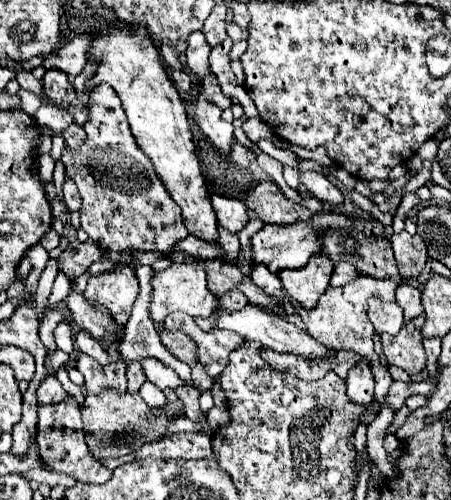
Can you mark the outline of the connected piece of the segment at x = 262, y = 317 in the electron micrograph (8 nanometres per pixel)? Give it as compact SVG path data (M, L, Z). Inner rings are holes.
M248 304L242 310L234 312L234 314L220 314L216 328L224 328L224 330L232 330L236 334L240 334L244 340L256 340L262 346L268 346L276 352L288 352L288 354L298 354L298 356L310 356L312 360L316 360L318 356L326 356L326 352L336 352L334 348L326 348L324 344L318 344L314 338L310 338L302 328L298 328L292 322L286 322L278 316L272 316L264 310L260 310L260 306Z

